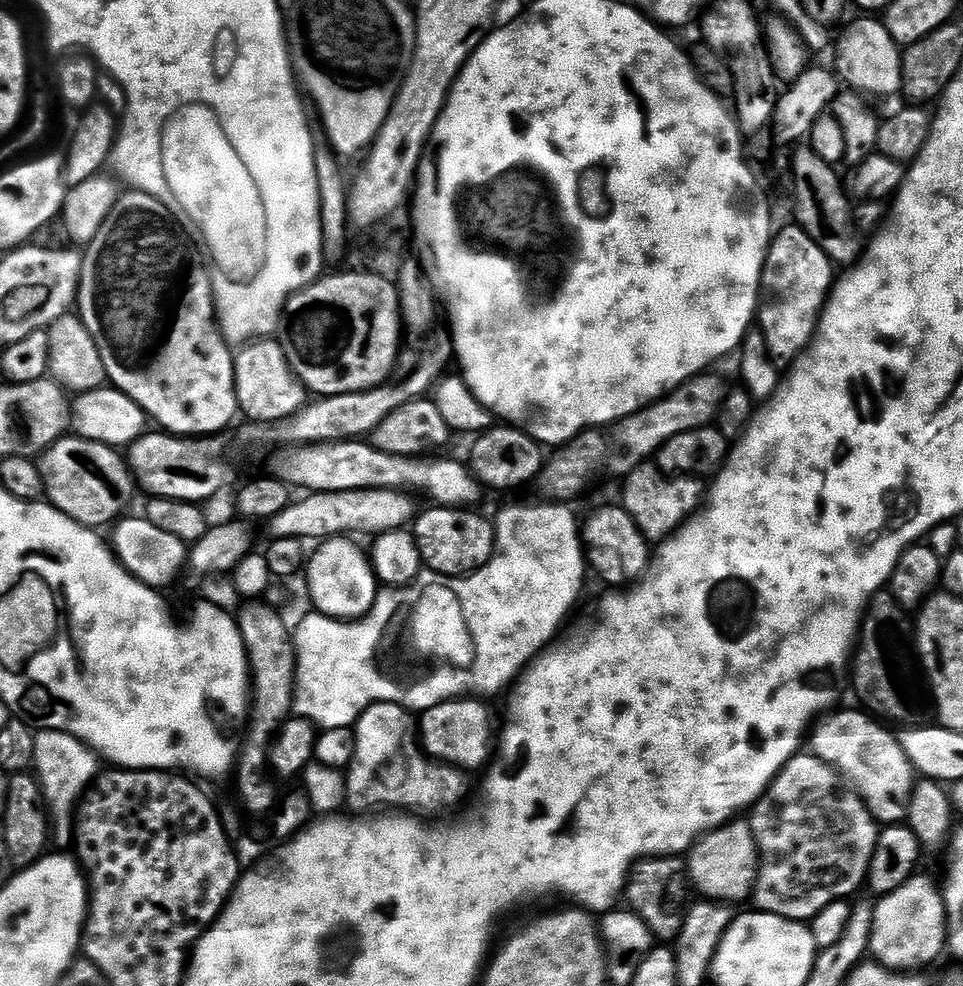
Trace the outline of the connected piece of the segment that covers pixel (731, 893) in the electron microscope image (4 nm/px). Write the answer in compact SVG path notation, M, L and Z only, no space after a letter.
M740 818L704 833L686 853L686 875L691 887L695 891L697 888L700 891L697 893L709 900L747 901L755 883L757 866L758 857L752 829Z

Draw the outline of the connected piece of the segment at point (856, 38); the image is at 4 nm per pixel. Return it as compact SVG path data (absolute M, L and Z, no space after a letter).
M870 16L850 23L842 32L836 44L836 64L839 79L856 92L870 98L890 98L901 93L901 59L899 45L890 38L883 21Z

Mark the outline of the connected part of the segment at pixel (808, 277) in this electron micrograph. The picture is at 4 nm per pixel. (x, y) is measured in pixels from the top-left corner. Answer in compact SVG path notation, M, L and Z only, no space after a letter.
M793 222L781 227L773 235L760 279L758 330L763 334L768 354L773 361L791 362L803 354L816 335L820 313L828 302L828 293L834 283L834 265L830 257Z

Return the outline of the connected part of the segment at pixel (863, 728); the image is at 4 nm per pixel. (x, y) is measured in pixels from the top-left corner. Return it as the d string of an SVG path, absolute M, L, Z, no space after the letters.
M863 711L835 712L828 714L833 716L825 715L825 720L813 730L811 755L817 756L822 763L828 764L837 772L845 785L868 807L873 820L884 826L901 823L908 815L908 798L914 787L914 769L900 748L897 737L890 736L884 729L879 728L882 726Z

